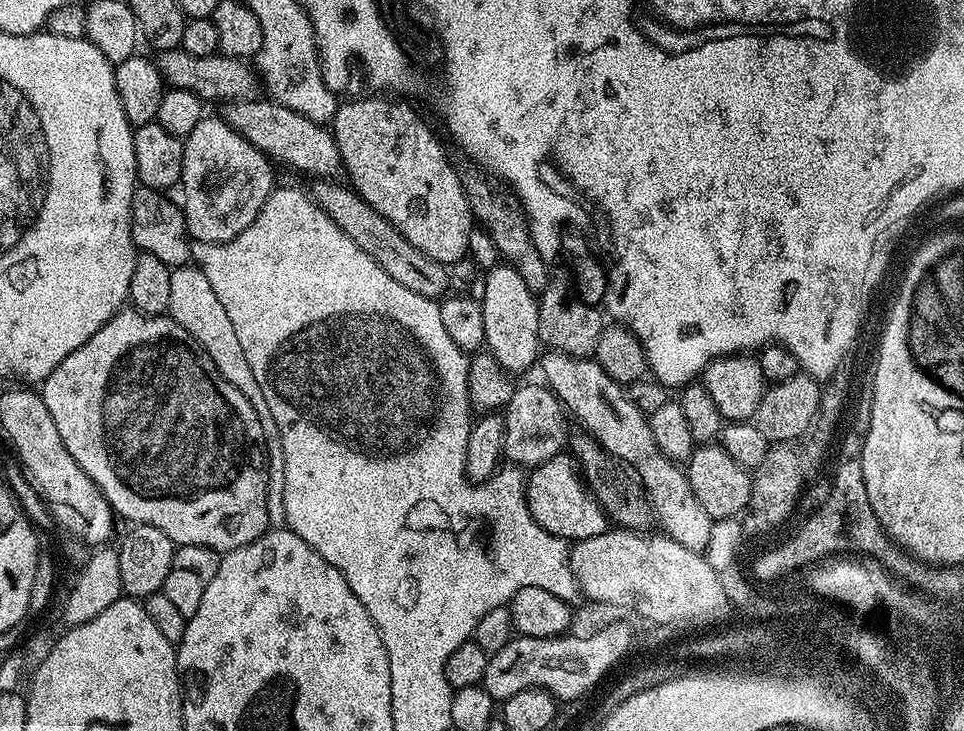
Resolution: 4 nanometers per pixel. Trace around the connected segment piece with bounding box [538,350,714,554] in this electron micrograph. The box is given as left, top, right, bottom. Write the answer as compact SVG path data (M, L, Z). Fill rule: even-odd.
M548 350L539 357L538 368L544 371L547 386L571 413L575 423L577 420L584 427L581 429L584 429L587 435L593 436L611 456L615 456L617 460L634 469L647 495L651 511L663 527L661 528L663 533L688 550L705 553L709 546L714 521L694 496L685 469L677 461L667 460L658 450L654 442L654 434L650 434L648 416L642 410L638 410L638 406L634 406L634 402L628 397L625 385L614 382L614 378L610 378L610 374L606 374L606 370L602 370L602 366L598 366L595 359L587 356L574 357L568 353Z

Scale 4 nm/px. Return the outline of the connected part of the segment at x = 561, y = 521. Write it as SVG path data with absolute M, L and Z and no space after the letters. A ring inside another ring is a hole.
M559 454L533 467L527 473L524 493L534 522L559 540L575 542L609 531L608 513L592 495L591 487L586 486L578 475L576 462L571 455Z

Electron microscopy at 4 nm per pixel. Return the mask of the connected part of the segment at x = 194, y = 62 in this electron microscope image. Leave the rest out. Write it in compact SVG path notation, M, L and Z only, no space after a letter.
M182 47L166 48L155 57L155 61L169 89L193 92L204 102L255 100L262 92L262 81L251 63L235 60L223 54L198 58L194 54L186 54L186 50Z

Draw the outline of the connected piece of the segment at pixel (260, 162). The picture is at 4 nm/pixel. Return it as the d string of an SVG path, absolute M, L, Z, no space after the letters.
M205 115L203 119L190 130L188 136L183 137L184 153L182 154L182 174L179 187L184 188L184 221L188 227L189 237L193 241L214 242L221 244L233 240L246 226L258 218L262 206L268 201L268 196L274 190L272 184L273 161L262 150L255 148L242 134L238 134L219 115Z

